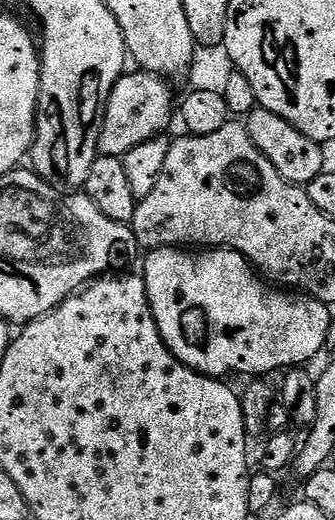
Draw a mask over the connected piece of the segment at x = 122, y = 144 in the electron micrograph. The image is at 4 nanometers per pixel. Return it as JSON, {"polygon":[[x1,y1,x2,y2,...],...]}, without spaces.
{"polygon":[[146,73,131,74,124,74,119,80,107,103,103,128,99,134,99,150,104,155,127,155,131,149,137,149,137,145,145,145,145,141,164,134,171,123,171,115,173,119,171,95,163,88,166,86,156,76]]}

